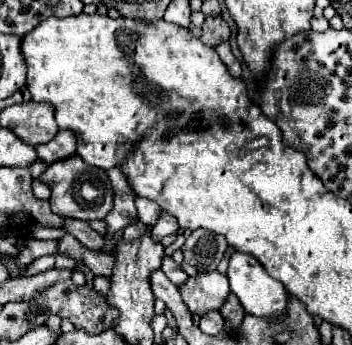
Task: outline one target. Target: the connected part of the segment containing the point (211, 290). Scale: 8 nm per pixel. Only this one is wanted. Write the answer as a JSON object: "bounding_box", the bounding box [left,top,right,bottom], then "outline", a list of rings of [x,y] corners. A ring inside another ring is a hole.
{"bounding_box":[180,270,230,318],"outline":[[[214,270],[188,278],[188,282],[180,288],[180,292],[184,302],[188,304],[188,310],[202,318],[212,310],[220,310],[222,302],[230,294],[230,288],[226,274]]]}

